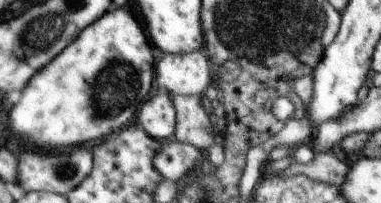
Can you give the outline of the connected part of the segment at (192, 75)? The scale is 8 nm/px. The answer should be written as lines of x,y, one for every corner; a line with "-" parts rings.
199,50
189,54
163,55
156,64
156,79
160,91
183,96
199,96
209,88
209,61

